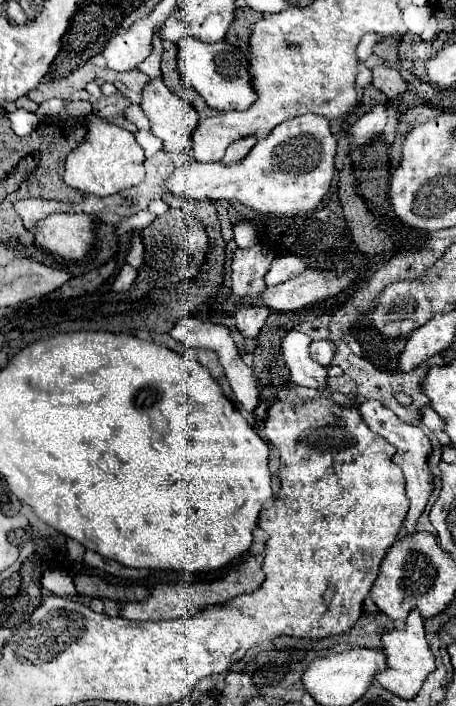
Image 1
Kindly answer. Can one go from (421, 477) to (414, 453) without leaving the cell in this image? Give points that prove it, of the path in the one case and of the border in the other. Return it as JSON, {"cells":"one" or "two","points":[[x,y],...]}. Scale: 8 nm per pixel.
{"cells":"one","points":[[418,465]]}

